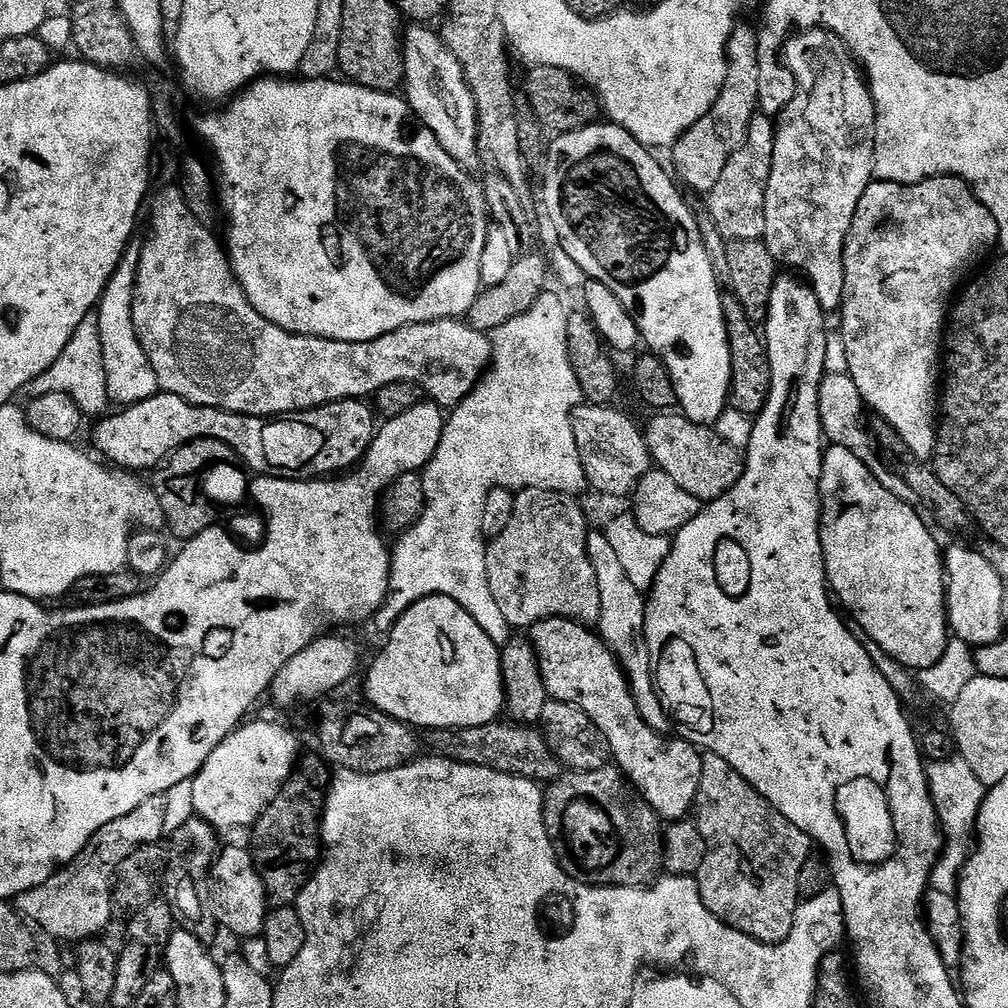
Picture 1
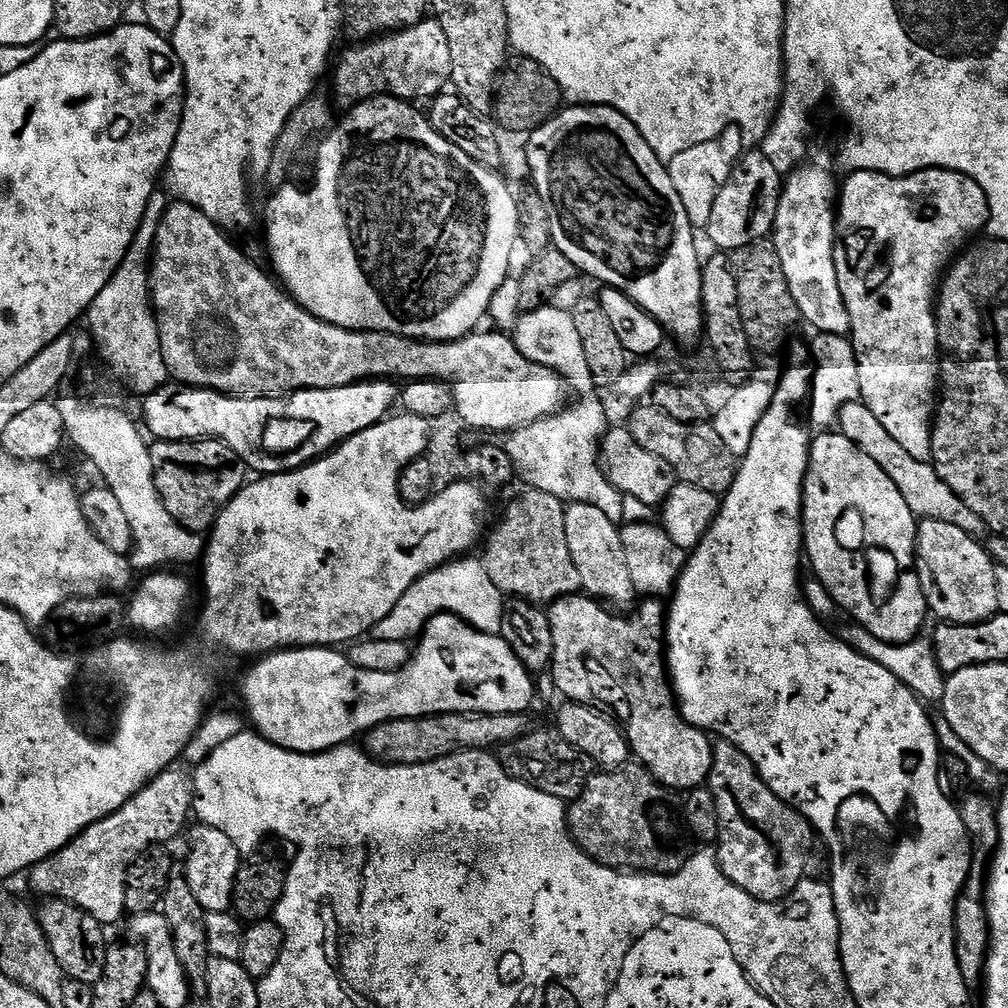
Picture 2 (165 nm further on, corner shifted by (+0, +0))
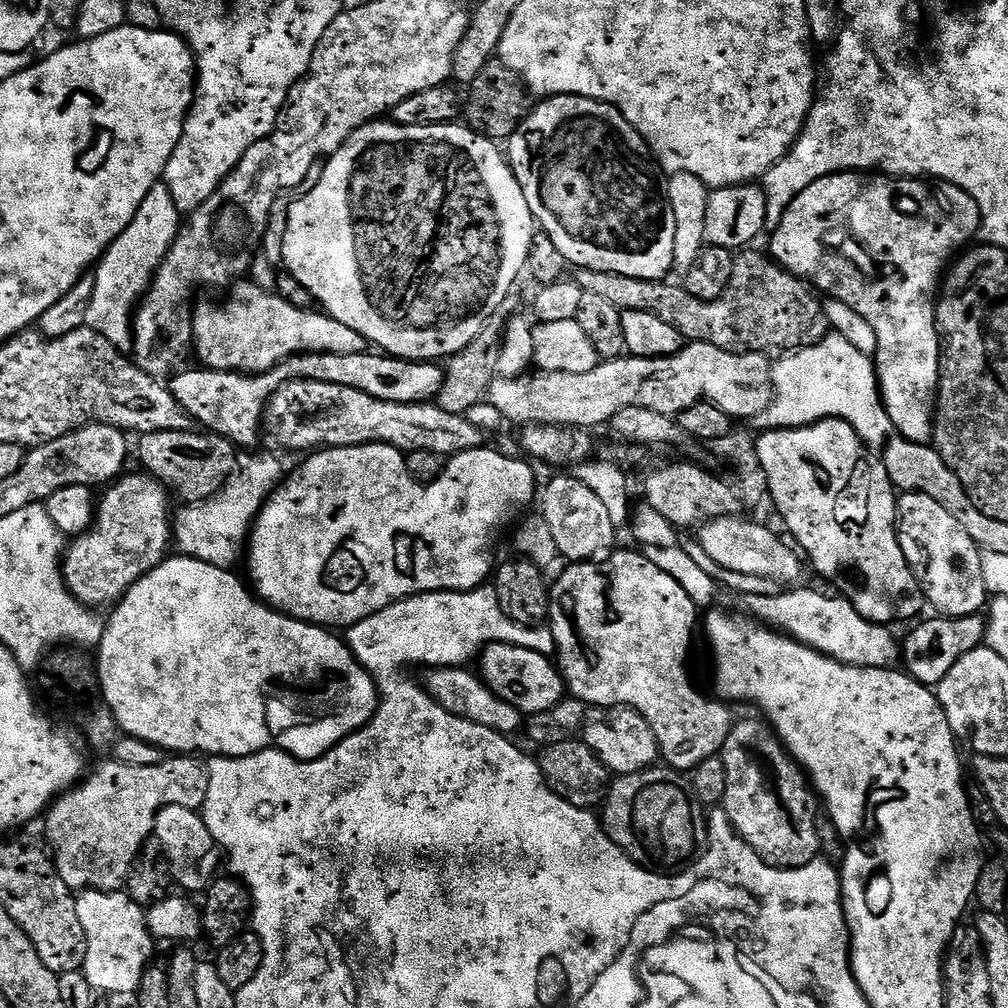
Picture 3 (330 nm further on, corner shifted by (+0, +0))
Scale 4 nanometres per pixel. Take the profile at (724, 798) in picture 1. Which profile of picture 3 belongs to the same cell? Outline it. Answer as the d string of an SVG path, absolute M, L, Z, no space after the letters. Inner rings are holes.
M763 719L733 723L719 757L726 766L726 794L722 805L732 827L750 847L774 868L801 868L817 859L820 852L820 828L816 825L818 797L804 771Z

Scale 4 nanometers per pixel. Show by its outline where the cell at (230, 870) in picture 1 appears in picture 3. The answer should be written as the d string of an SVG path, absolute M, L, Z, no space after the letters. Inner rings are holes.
M166 806L156 815L155 839L160 839L164 847L166 863L171 869L173 881L181 884L183 891L203 893L211 888L213 880L217 879L219 868L222 868L222 849L216 843L214 834L206 826L203 815L197 809L186 806Z

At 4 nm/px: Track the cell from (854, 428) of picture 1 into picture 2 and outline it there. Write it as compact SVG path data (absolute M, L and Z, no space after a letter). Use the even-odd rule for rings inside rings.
M863 401L847 403L842 408L838 428L841 435L859 445L864 453L870 455L870 458L874 458L882 470L886 470L886 474L890 474L890 478L894 482L894 486L898 486L902 498L906 498L906 506L910 506L910 510L917 518L950 522L950 526L958 526L958 530L966 530L971 536L977 538L985 535L986 529L982 518L978 518L978 514L974 514L974 510L970 510L970 506L966 506L966 502L962 502L962 498L958 498L958 494L954 494L954 490L950 490L950 486L946 486L946 482L942 482L942 478L938 478L936 469L932 467L931 463L923 464L911 457L887 433L882 422L879 422L874 412Z

